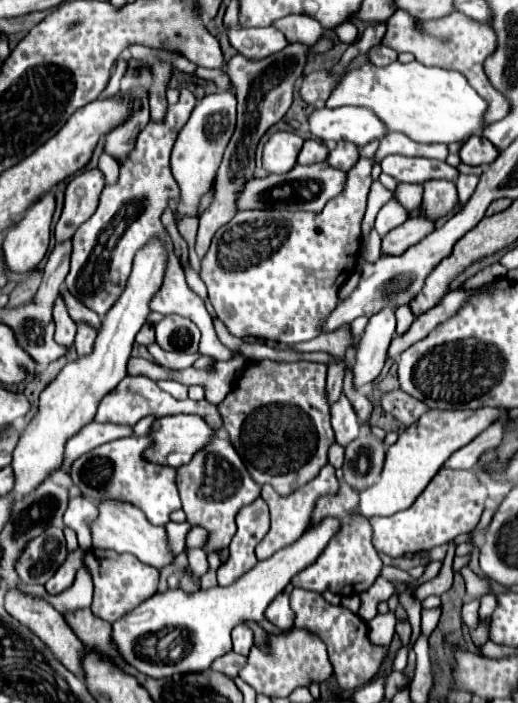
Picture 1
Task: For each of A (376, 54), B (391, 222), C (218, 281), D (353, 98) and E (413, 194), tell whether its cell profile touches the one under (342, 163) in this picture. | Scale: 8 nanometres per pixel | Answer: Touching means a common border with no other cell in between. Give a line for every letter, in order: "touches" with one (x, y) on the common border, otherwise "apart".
A: apart
B: apart
C: touches (353, 166)
D: apart
E: apart

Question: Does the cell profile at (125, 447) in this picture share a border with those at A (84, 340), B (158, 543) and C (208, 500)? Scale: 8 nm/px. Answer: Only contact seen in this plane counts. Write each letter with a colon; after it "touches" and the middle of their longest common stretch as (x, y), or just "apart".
A: apart
B: touches (134, 506)
C: touches (178, 489)

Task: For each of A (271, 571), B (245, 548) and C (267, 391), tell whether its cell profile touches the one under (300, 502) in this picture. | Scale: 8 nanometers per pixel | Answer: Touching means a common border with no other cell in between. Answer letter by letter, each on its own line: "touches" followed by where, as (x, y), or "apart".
A: touches (286, 546)
B: touches (268, 529)
C: touches (297, 488)

